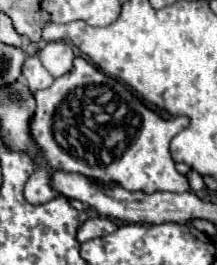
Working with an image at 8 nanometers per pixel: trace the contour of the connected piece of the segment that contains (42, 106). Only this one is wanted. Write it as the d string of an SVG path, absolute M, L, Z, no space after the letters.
M76 57L72 71L68 71L62 77L56 77L48 89L34 91L32 95L36 99L36 111L30 119L30 137L34 143L33 151L40 150L42 155L34 175L28 179L24 187L24 197L28 203L44 205L54 197L60 197L60 193L54 191L54 187L50 185L53 171L80 173L102 187L118 185L128 191L142 191L142 193L190 191L186 177L176 171L174 159L170 155L170 141L178 131L188 127L190 123L188 117L170 117L166 123L166 117L146 107L126 85L122 85L114 77L104 75L98 67L94 67L84 57Z

